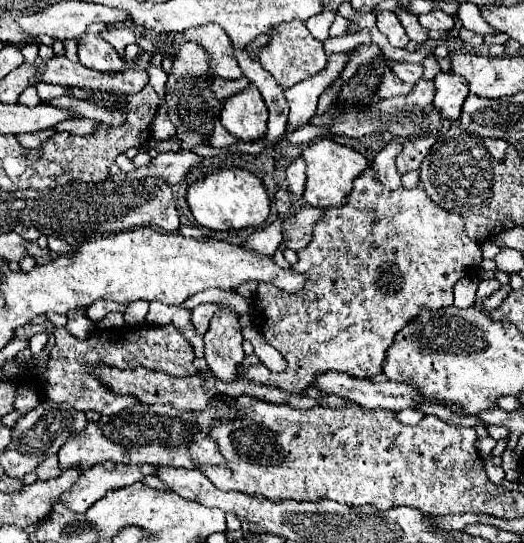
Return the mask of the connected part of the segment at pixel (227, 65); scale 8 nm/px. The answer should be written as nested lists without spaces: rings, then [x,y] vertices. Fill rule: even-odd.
[[[207,24],[205,28],[191,28],[189,32],[183,32],[179,40],[195,40],[199,42],[211,56],[211,68],[215,76],[237,80],[243,76],[241,68],[237,66],[237,60],[233,56],[231,42],[227,40],[227,34],[217,24]]]

